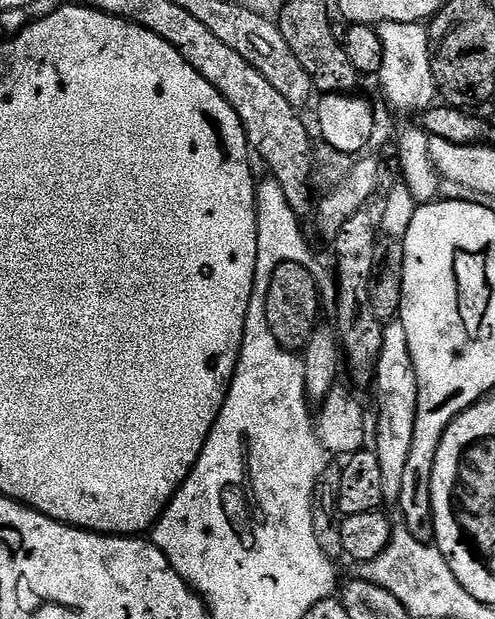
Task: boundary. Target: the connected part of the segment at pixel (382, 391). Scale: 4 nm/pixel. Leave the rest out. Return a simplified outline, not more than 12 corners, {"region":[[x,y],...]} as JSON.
{"region":[[398,319],[378,355],[376,446],[395,503],[414,443],[418,379]]}

